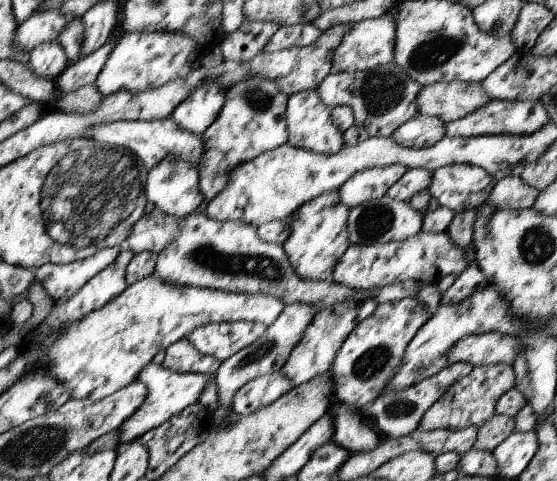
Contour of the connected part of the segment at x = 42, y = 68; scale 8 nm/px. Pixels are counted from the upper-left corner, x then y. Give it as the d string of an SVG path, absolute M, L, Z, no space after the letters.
M58 40L36 45L28 53L26 64L39 77L54 81L67 69L66 53Z

